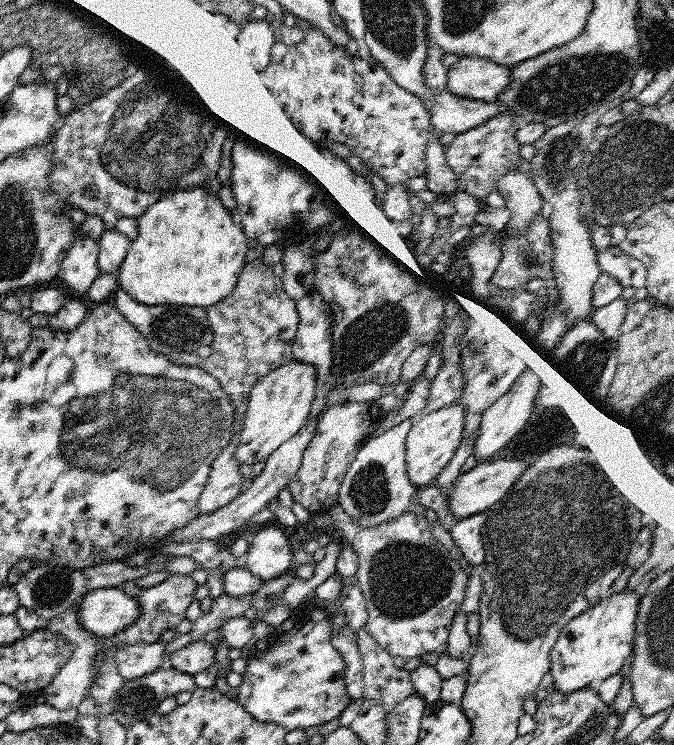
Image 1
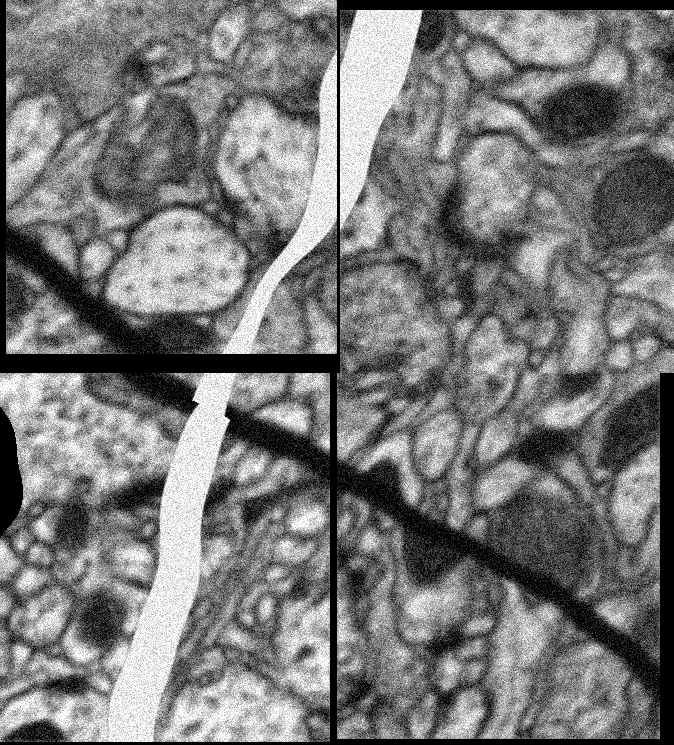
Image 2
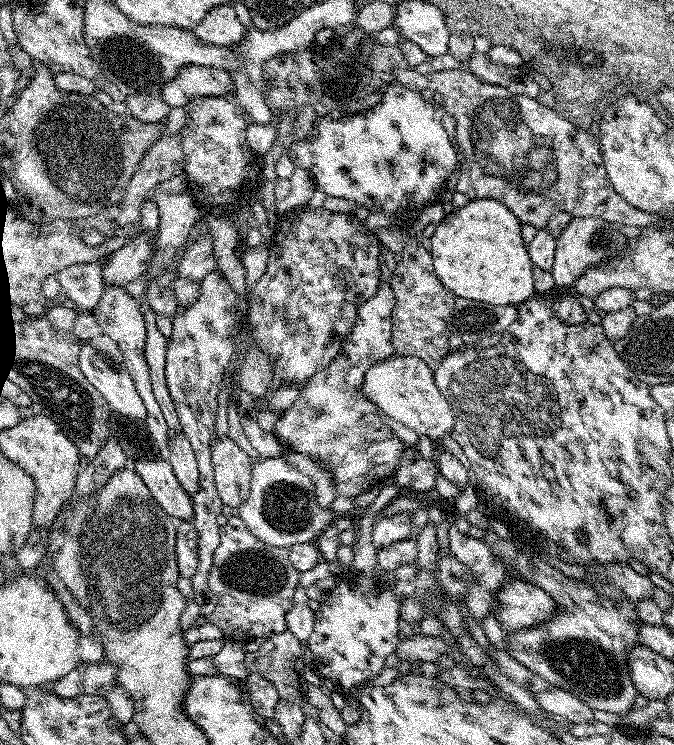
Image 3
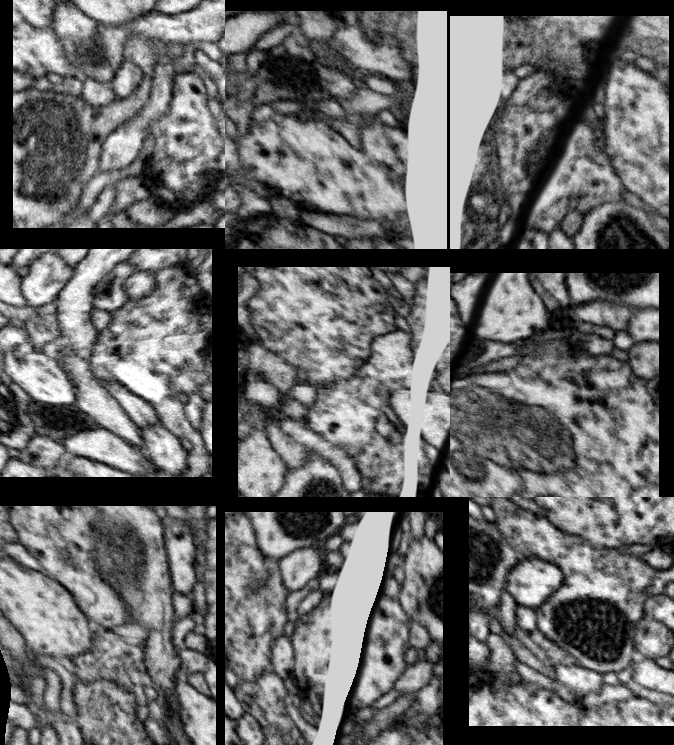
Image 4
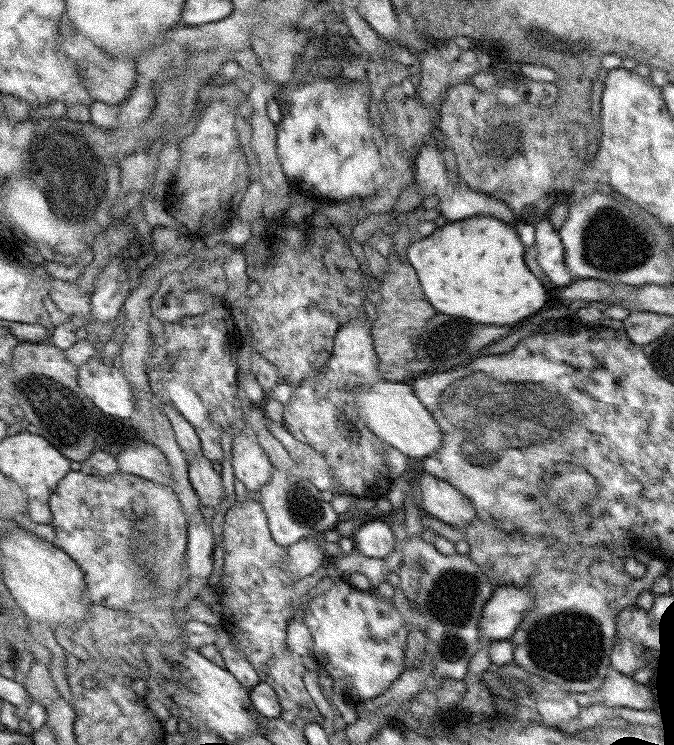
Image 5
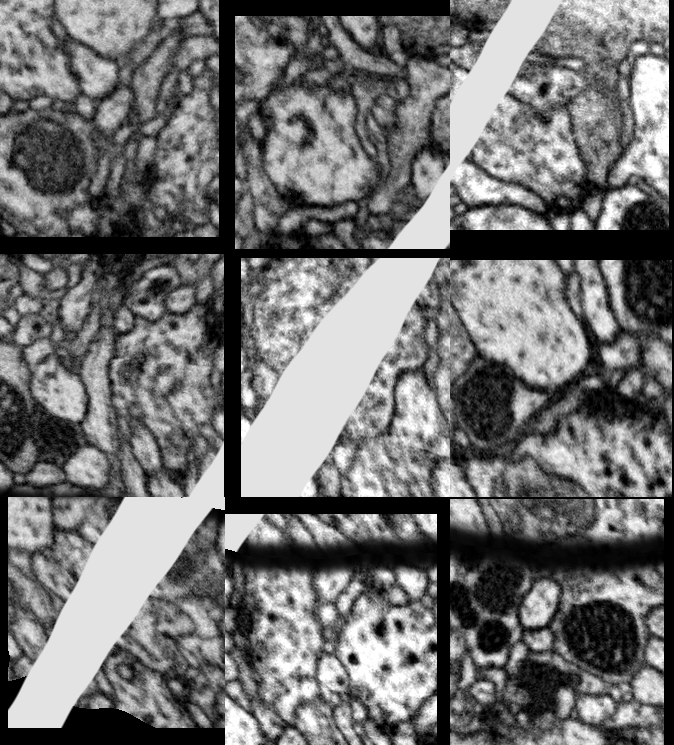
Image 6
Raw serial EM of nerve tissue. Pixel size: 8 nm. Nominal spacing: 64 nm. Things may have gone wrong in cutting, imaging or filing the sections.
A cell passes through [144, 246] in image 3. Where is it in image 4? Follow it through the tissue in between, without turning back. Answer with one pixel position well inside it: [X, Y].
[44, 281]

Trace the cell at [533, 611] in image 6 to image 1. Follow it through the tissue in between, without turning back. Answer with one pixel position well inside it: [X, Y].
[104, 612]

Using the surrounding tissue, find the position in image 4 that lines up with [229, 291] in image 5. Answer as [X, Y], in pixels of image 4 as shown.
[194, 259]

